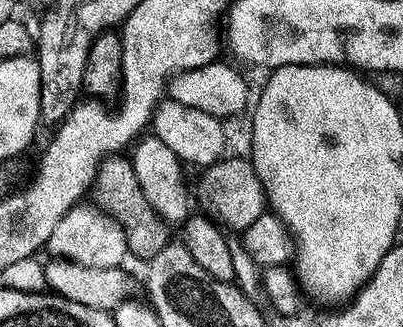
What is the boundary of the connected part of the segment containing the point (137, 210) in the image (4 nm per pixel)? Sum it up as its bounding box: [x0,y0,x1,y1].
[93,154,173,261]

